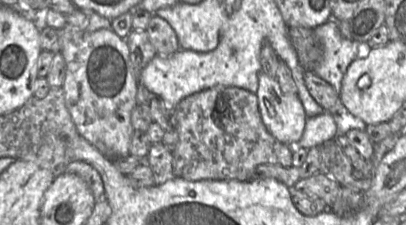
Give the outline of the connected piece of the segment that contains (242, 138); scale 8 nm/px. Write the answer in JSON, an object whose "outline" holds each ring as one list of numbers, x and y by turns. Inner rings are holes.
{"outline":[[215,86,196,92,182,99,175,107,175,130,178,143,173,154,173,173,189,181,207,179,239,180,252,179,257,165,272,164,287,167,292,165,292,150,272,136,262,122,255,93,236,86]]}

